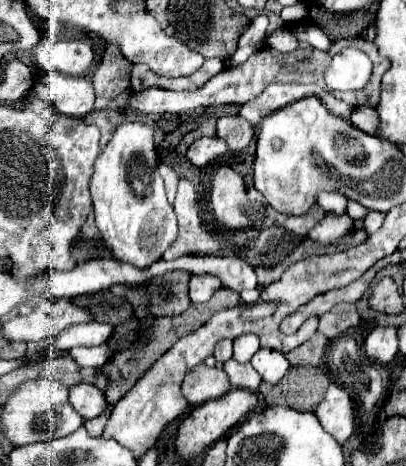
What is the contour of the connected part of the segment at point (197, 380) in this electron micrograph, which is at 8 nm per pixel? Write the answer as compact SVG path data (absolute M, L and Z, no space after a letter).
M199 364L193 368L185 380L183 380L183 396L187 398L189 404L201 406L209 400L217 400L225 396L231 390L231 382L227 380L227 374L217 368L207 368L205 364Z

